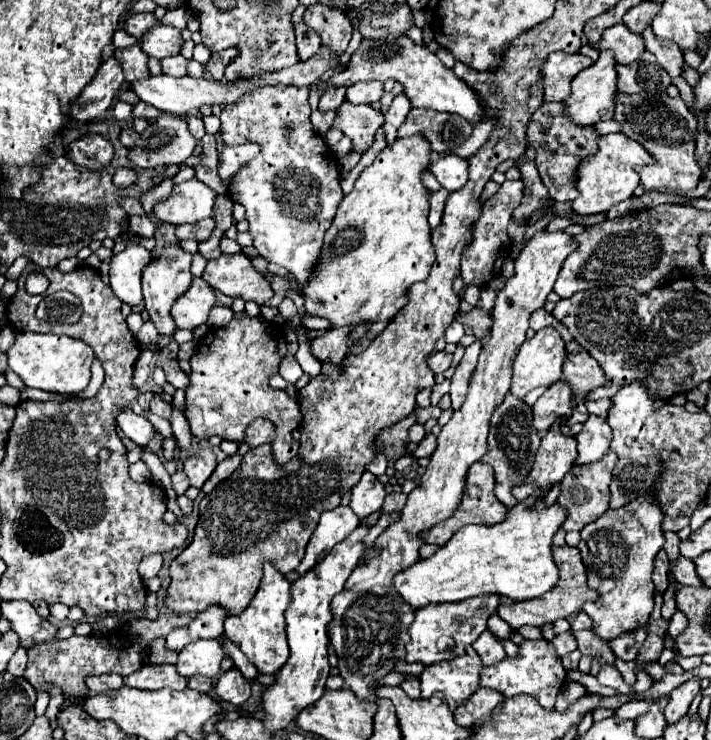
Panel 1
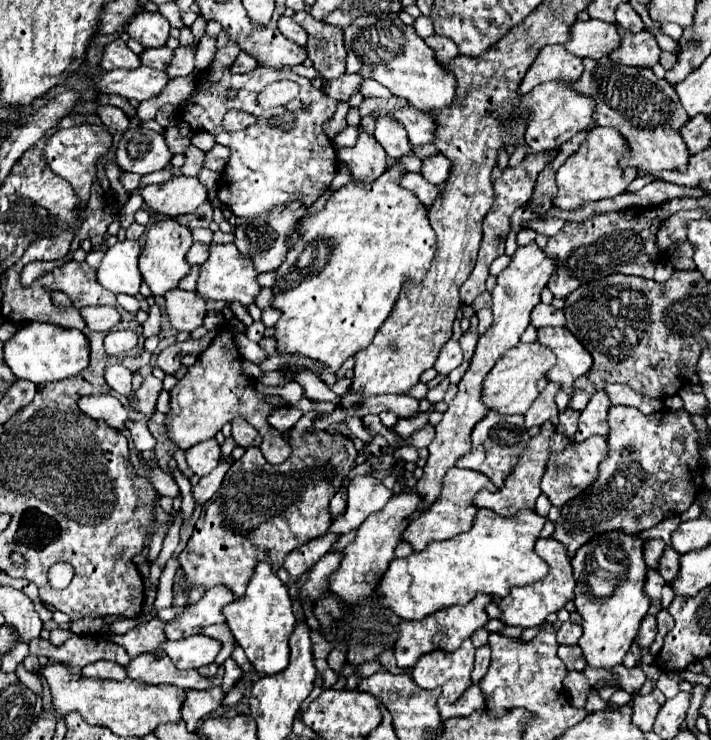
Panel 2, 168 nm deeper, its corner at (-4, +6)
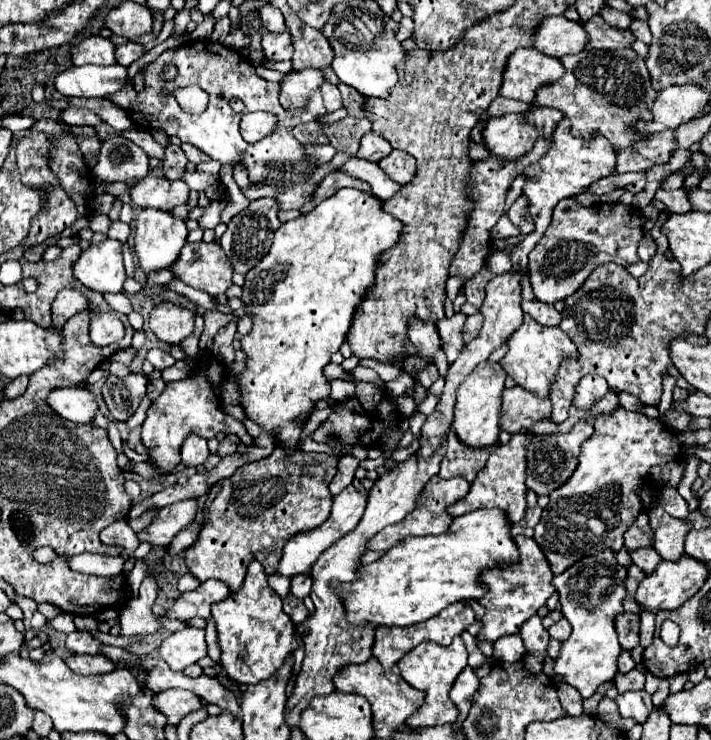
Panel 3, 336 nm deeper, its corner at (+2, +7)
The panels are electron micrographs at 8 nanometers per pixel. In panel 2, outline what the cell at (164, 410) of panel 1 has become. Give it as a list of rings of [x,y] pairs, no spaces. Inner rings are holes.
[[[146,376],[142,386],[138,390],[134,390],[132,408],[136,412],[152,416],[154,414],[154,406],[156,406],[156,396],[158,396],[160,390],[162,390],[162,380],[158,380],[154,376]]]

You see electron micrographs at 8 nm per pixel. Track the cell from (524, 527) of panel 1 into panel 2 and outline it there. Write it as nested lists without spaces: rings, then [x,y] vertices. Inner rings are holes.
[[[478,510],[468,532],[444,542],[434,540],[422,552],[392,560],[376,588],[380,606],[392,610],[402,620],[422,620],[438,610],[468,604],[478,592],[500,600],[508,596],[508,588],[540,580],[548,572],[548,564],[536,556],[534,542],[544,522],[546,518],[528,510],[518,510],[514,516]]]

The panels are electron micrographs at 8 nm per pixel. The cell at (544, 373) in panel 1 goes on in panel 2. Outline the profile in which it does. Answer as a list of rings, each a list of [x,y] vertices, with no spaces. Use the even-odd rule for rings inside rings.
[[[538,342],[518,344],[504,352],[504,356],[494,364],[482,384],[482,402],[488,410],[500,414],[526,414],[530,404],[536,400],[536,382],[544,378],[544,370],[552,368],[554,356]]]

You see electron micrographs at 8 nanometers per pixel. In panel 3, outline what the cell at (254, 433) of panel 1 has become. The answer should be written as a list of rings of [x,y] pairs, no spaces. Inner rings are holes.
[[[226,435],[222,441],[220,441],[220,447],[218,447],[218,455],[220,457],[226,457],[226,455],[234,455],[236,453],[236,447],[238,447],[240,439],[236,435]]]

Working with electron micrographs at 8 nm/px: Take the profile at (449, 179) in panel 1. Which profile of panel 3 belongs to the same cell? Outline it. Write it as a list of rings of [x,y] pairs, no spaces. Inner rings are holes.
[[[392,151],[388,157],[380,159],[380,167],[398,183],[406,185],[416,175],[416,159],[406,151]]]

